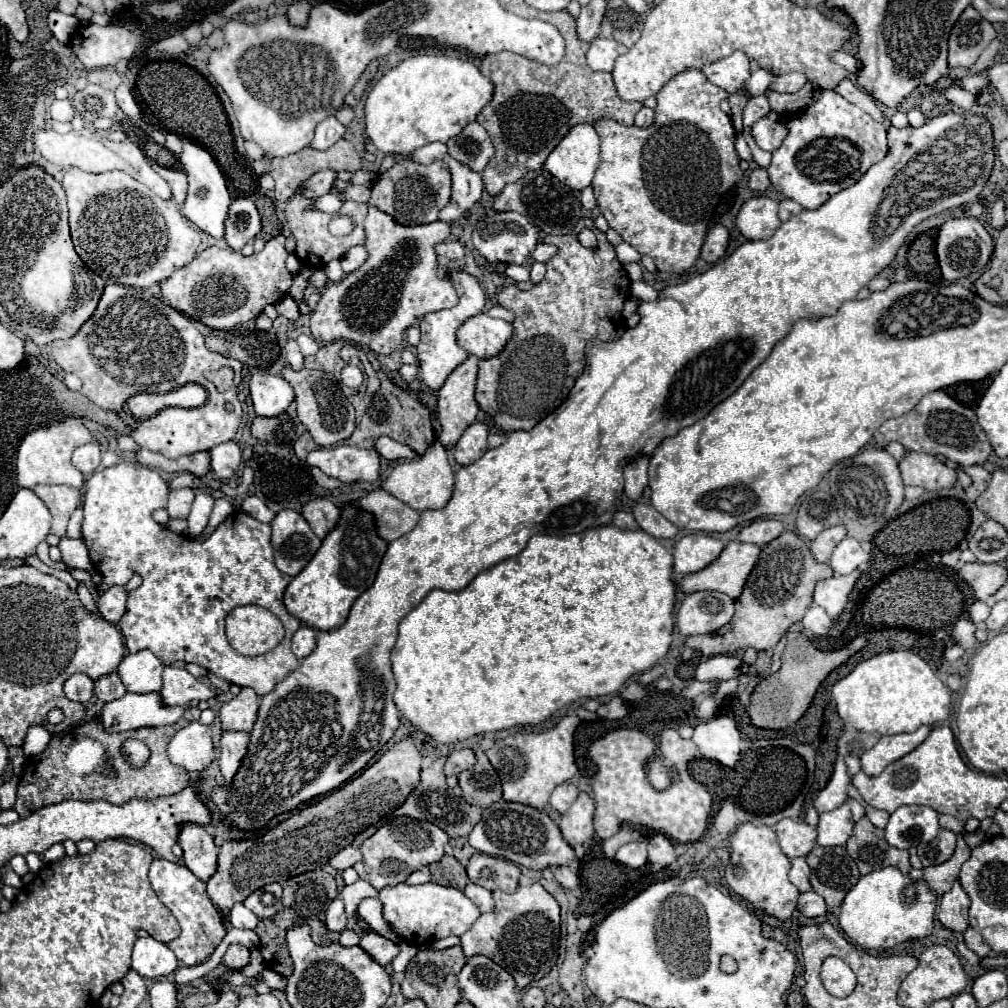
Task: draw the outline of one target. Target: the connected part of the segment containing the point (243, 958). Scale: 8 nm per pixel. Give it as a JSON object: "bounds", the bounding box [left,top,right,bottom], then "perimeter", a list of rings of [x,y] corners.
{"bounds":[223,945,249,971],"perimeter":[[[231,945],[223,955],[223,965],[233,971],[241,971],[249,965],[249,949],[243,945]]]}

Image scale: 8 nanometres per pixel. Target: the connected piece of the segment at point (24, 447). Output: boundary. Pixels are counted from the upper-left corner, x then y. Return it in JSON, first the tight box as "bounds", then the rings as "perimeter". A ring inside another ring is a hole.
{"bounds":[17,419,91,489],"perimeter":[[[63,419],[59,423],[53,423],[51,427],[39,427],[25,435],[25,439],[19,445],[17,451],[17,483],[19,487],[33,489],[39,483],[47,485],[71,485],[81,487],[85,477],[73,467],[71,455],[79,445],[85,445],[91,441],[91,435],[81,419]]]}

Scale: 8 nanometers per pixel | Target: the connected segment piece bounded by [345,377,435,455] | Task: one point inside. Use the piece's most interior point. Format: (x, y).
(392, 412)

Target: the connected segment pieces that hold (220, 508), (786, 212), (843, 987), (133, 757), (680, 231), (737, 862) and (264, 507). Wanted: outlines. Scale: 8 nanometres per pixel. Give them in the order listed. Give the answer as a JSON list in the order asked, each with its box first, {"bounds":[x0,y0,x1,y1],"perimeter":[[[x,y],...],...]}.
[{"bounds":[197,497,233,539],"perimeter":[[[219,497],[219,499],[215,501],[213,511],[211,511],[209,525],[205,527],[205,531],[203,531],[197,539],[205,539],[205,537],[209,537],[209,535],[215,531],[215,527],[217,527],[221,521],[225,521],[225,517],[227,517],[227,515],[231,515],[231,513],[233,513],[233,505],[231,505],[231,501],[229,501],[229,499],[225,499],[225,497]]]},{"bounds":[779,199,803,221],"perimeter":[[[783,199],[779,203],[779,219],[781,221],[787,221],[789,217],[793,217],[793,215],[797,215],[801,211],[803,211],[803,207],[799,203],[795,203],[793,199]]]},{"bounds":[820,957,857,995],"perimeter":[[[827,957],[821,966],[820,977],[823,985],[829,987],[831,995],[847,995],[855,989],[857,975],[839,957]]]},{"bounds":[121,739,149,767],"perimeter":[[[127,739],[123,742],[121,750],[129,755],[129,761],[133,767],[141,767],[149,757],[149,749],[138,739]]]},{"bounds":[593,69,743,273],"perimeter":[[[691,69],[691,71],[685,71],[685,73],[679,73],[675,75],[669,83],[663,85],[663,89],[657,93],[657,107],[655,107],[655,123],[647,129],[639,129],[639,127],[625,127],[617,121],[611,121],[611,119],[599,119],[593,123],[597,135],[601,137],[601,163],[595,171],[595,177],[593,177],[593,191],[595,191],[595,197],[597,197],[597,205],[599,205],[599,211],[603,213],[603,217],[607,219],[607,223],[611,225],[611,229],[615,229],[623,241],[627,241],[629,245],[633,245],[641,255],[649,255],[657,269],[659,271],[667,271],[667,273],[685,273],[697,259],[699,259],[699,251],[701,251],[701,245],[703,245],[703,239],[707,235],[707,211],[715,211],[715,205],[719,203],[721,195],[725,191],[729,191],[737,181],[743,179],[743,171],[739,169],[739,155],[735,153],[735,129],[731,125],[731,119],[727,113],[721,111],[719,107],[719,101],[721,99],[727,99],[729,93],[723,91],[721,87],[713,85],[707,81],[707,77],[699,71],[699,69]]]},{"bounds":[725,823,799,919],"perimeter":[[[743,823],[731,835],[731,859],[725,865],[725,881],[735,893],[777,919],[787,919],[799,899],[797,887],[787,879],[789,869],[791,861],[781,853],[773,827]]]},{"bounds":[241,495,275,523],"perimeter":[[[247,495],[241,503],[241,509],[259,519],[261,523],[271,523],[275,517],[275,513],[269,509],[266,501],[256,495]]]}]

